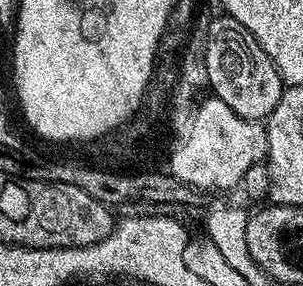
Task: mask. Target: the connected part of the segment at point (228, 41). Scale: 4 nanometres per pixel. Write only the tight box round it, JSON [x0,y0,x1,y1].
[205,16,283,121]

